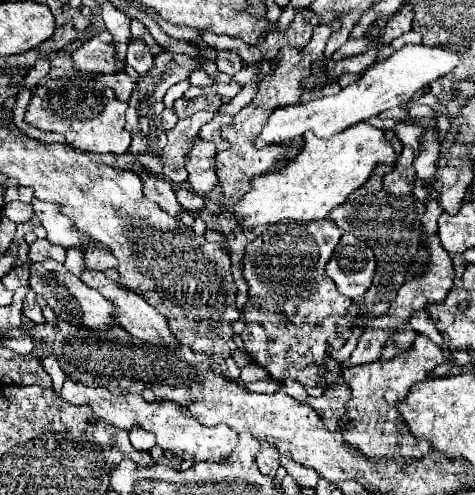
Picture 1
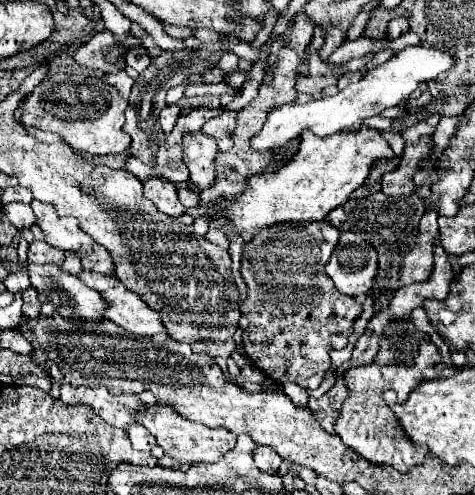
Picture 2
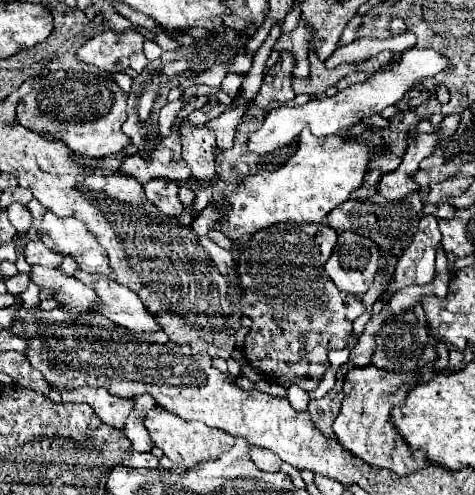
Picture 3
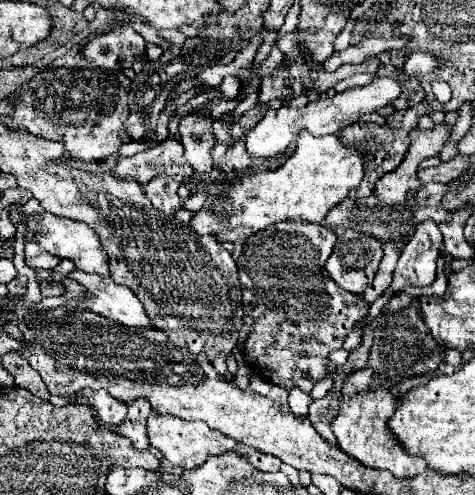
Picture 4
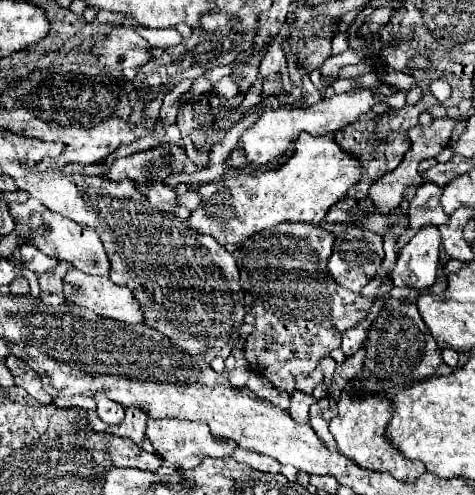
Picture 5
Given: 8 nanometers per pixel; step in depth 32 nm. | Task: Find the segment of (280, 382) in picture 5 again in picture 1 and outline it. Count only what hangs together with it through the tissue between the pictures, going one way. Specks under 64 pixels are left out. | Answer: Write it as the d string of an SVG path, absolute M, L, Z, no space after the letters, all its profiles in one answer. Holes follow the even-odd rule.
M328 218L308 224L286 222L272 224L246 246L242 274L250 286L250 300L244 306L244 318L258 326L252 328L252 334L242 334L240 338L252 360L266 368L276 382L292 378L302 386L316 386L324 372L322 362L332 350L340 350L352 334L350 318L356 316L358 308L336 292L336 284L324 272L340 236L340 228ZM248 252L260 252L260 256L248 260ZM272 252L284 252L284 256L272 256ZM276 312L284 312L286 318L274 316Z

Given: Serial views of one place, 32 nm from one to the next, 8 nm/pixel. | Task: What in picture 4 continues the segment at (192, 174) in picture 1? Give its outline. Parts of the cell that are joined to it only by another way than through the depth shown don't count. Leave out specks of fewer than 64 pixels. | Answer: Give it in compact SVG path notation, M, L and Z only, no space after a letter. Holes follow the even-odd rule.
M188 114L180 122L180 136L184 146L184 158L190 162L194 174L210 174L212 148L216 144L210 122L196 120L194 114Z

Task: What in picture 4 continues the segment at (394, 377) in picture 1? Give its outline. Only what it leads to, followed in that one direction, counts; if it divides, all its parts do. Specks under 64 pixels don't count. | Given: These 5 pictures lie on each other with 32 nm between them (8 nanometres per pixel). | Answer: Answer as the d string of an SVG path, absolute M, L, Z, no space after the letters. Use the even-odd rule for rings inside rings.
M372 368L356 370L348 376L348 380L342 386L342 400L340 400L340 414L332 422L332 432L338 440L338 446L356 458L358 462L378 468L378 470L390 470L396 478L410 478L420 472L424 472L426 464L420 458L410 458L400 444L396 444L396 436L392 436L388 428L388 418L392 416L400 392L394 394L394 380L382 382Z

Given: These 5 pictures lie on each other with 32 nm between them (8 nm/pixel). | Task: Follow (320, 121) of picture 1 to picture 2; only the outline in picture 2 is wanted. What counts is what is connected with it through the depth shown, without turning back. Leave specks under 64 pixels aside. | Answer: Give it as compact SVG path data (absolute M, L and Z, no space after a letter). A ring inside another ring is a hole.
M406 46L404 50L396 52L390 60L376 66L368 74L364 74L362 80L348 84L344 90L340 90L336 96L324 96L316 98L308 104L286 104L280 108L274 108L268 114L268 120L264 128L252 138L254 150L266 150L266 148L282 148L286 142L298 138L304 130L312 130L316 136L332 136L338 132L346 132L350 128L356 128L362 124L364 118L376 116L386 108L398 106L400 102L410 100L412 92L416 92L422 84L438 78L442 72L452 70L456 64L454 56L448 52L442 52L438 48L428 46Z

